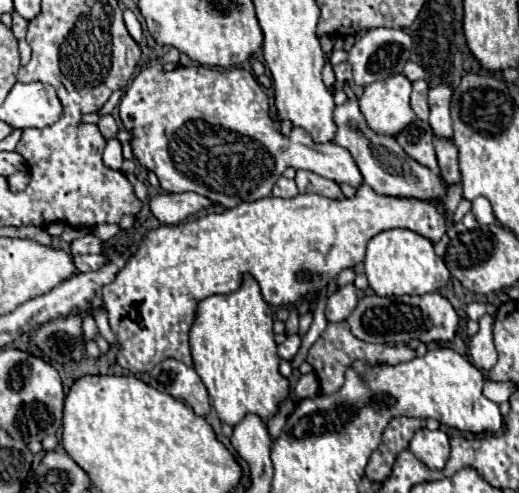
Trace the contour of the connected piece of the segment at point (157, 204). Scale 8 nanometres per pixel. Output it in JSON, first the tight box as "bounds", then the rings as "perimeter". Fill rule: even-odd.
{"bounds":[151,193,213,225],"perimeter":[[[163,193],[151,199],[153,215],[165,225],[177,225],[189,215],[195,215],[207,207],[213,207],[213,201],[199,197],[199,193]]]}

